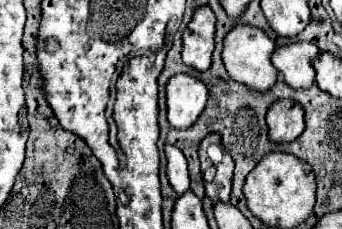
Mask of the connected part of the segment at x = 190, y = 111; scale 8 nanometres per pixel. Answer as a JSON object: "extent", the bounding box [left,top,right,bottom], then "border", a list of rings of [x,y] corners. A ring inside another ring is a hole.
{"extent":[166,73,208,129],"border":[[[178,73],[166,83],[168,123],[174,129],[188,129],[200,117],[208,99],[208,89],[202,81]]]}

